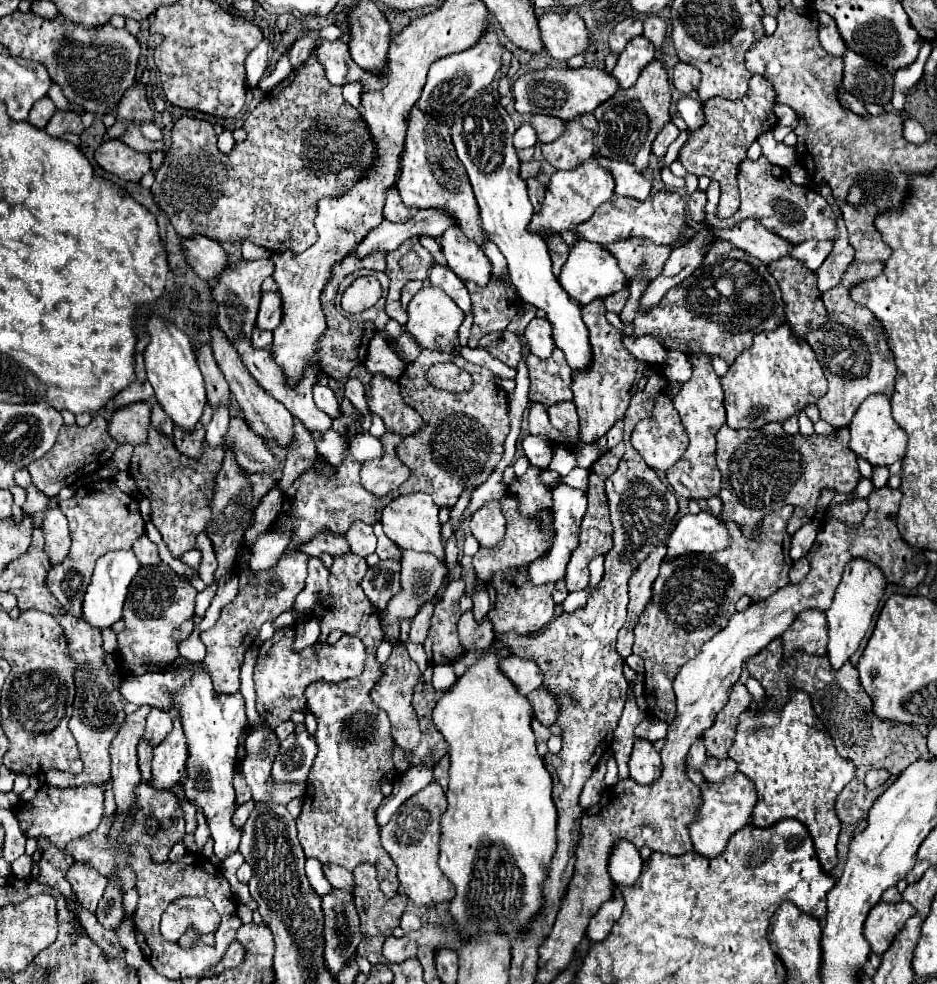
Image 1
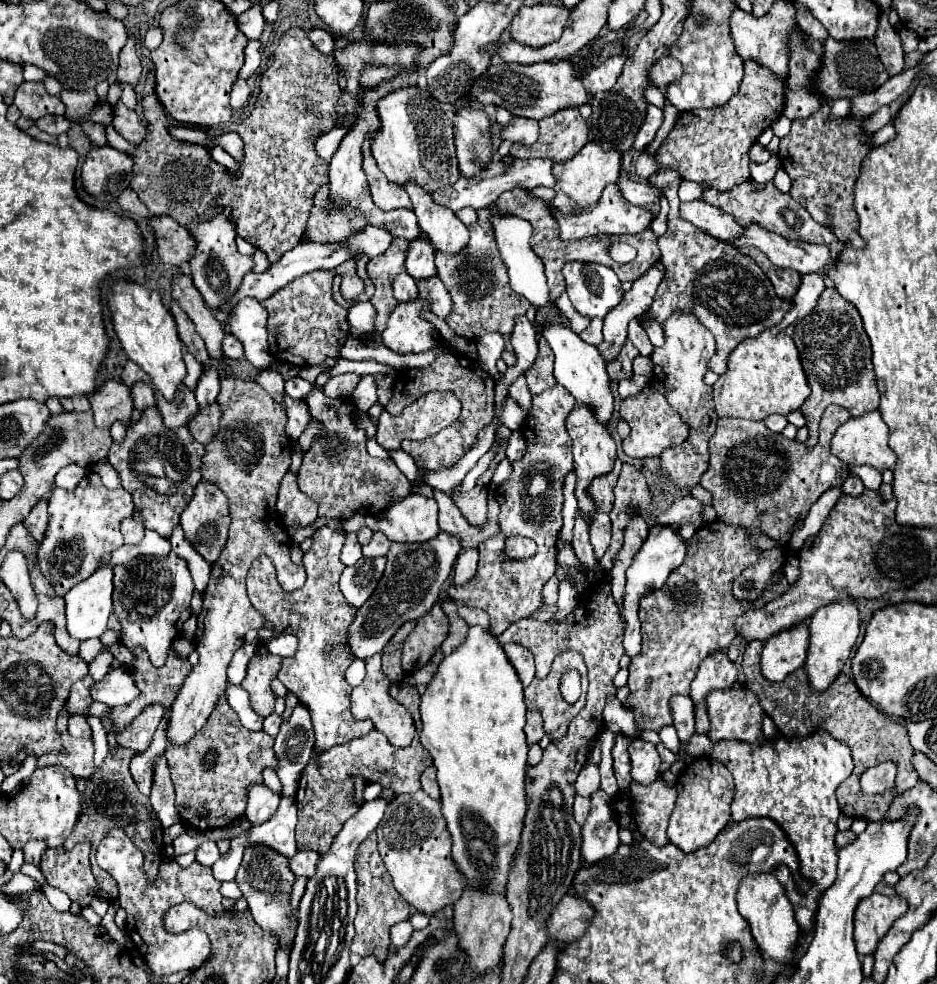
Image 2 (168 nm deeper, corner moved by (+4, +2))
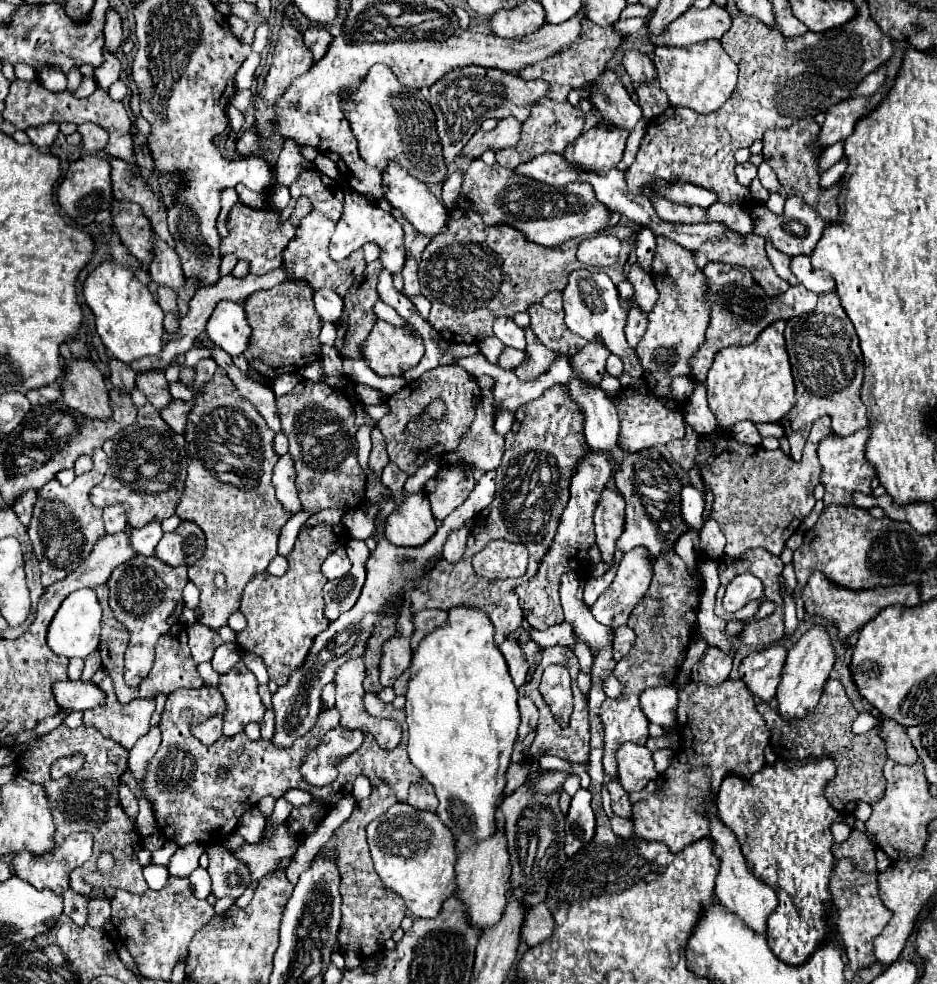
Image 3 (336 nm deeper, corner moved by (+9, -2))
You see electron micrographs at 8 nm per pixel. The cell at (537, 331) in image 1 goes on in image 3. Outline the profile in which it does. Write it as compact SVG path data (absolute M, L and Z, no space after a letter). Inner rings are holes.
M506 316L498 318L498 320L494 322L494 336L500 338L500 340L502 340L506 346L510 346L510 348L518 348L518 350L524 350L524 348L526 348L524 330L518 328L512 318L506 318Z

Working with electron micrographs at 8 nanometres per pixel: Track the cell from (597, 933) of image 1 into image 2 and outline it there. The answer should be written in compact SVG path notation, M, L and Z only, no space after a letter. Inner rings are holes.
M565 896L547 922L549 936L571 944L587 932L587 926L591 924L593 916L595 908L589 902L583 902L575 896Z

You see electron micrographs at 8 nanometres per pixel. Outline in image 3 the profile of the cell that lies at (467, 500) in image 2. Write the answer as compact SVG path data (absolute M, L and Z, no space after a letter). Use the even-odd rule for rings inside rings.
M462 462L440 466L438 472L424 484L434 518L444 520L452 510L456 510L474 490L474 484L476 480L470 466Z

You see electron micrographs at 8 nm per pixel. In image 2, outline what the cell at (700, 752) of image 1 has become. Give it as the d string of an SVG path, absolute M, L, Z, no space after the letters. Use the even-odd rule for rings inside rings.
M675 696L671 700L673 710L673 726L677 728L677 734L683 744L689 744L689 740L695 734L695 710L693 700L689 696Z

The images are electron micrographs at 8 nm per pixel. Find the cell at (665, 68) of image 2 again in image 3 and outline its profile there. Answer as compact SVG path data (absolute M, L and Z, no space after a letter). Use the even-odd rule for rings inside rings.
M628 50L622 58L622 66L626 68L626 72L630 74L634 84L652 82L656 76L656 68L654 68L652 60L646 54L642 54L640 50Z

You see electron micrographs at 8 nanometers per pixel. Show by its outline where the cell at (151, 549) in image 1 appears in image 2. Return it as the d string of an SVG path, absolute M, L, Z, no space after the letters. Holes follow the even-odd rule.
M131 516L125 518L121 522L121 534L125 538L125 544L139 544L145 536L145 528L141 524L137 524Z

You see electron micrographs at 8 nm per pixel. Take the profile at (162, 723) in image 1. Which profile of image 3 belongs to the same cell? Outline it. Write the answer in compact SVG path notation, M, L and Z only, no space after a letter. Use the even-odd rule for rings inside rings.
M106 676L98 688L106 694L106 702L102 706L96 706L92 710L84 712L84 724L98 728L108 738L116 740L120 746L130 750L134 742L144 736L150 728L150 716L154 712L154 700L134 700L126 706L120 706L116 700L112 680Z

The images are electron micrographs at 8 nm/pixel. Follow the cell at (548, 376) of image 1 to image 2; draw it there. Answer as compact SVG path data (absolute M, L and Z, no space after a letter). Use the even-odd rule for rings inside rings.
M539 336L537 340L539 340L539 356L537 356L535 364L525 372L531 394L541 394L541 392L549 390L551 386L555 386L555 376L553 376L555 356L551 354L551 348L543 336Z

